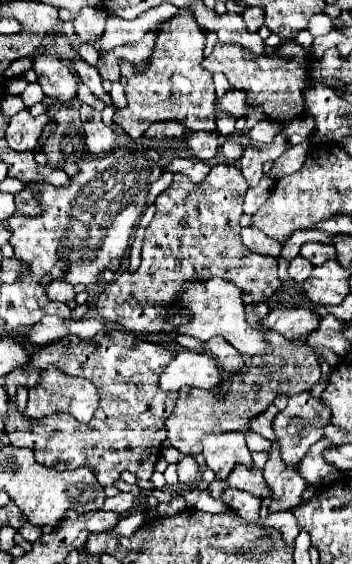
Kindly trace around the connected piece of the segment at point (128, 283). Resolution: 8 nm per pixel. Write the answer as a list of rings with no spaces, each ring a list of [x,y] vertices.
[[[230,163],[212,165],[210,175],[200,185],[176,173],[174,183],[156,199],[156,215],[144,235],[142,265],[138,271],[122,273],[116,281],[108,283],[108,289],[96,303],[98,315],[134,333],[164,331],[168,329],[168,325],[162,325],[166,321],[166,307],[178,297],[182,283],[210,277],[234,283],[242,291],[244,305],[266,301],[280,287],[276,275],[278,259],[258,255],[240,241],[238,219],[246,189],[246,179]]]

